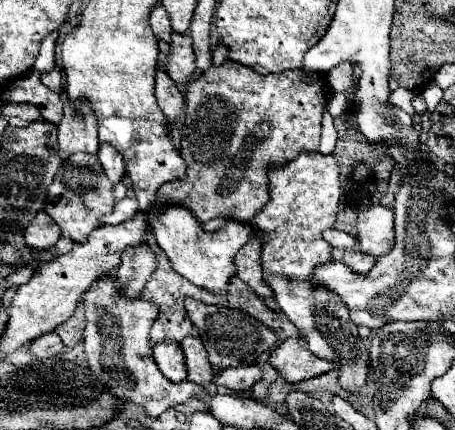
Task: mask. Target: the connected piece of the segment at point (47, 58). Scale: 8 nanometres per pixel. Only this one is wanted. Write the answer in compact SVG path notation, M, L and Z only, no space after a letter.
M58 31L50 33L50 35L42 41L40 55L38 55L36 63L34 63L34 67L36 67L40 73L50 71L50 69L56 67L56 63L54 63L54 45L56 45L56 39L58 39Z

